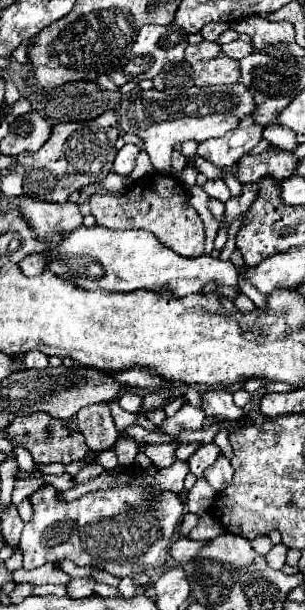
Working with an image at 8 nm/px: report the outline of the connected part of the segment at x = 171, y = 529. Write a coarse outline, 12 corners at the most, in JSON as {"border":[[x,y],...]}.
{"border":[[46,485],[24,569],[70,559],[120,579],[162,567],[180,497],[138,485],[70,503]]}

